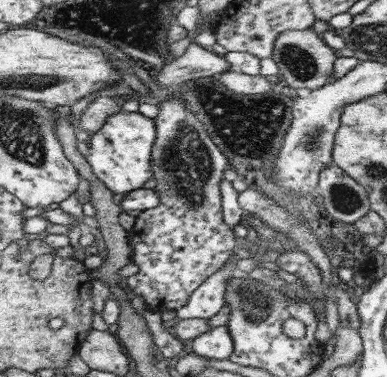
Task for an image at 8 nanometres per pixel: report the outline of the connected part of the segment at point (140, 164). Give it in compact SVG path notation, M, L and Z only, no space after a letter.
M119 111L110 116L105 126L90 135L90 153L86 157L92 170L118 198L123 198L135 190L143 189L143 184L153 177L153 147L157 142L156 119L147 118L141 112Z

